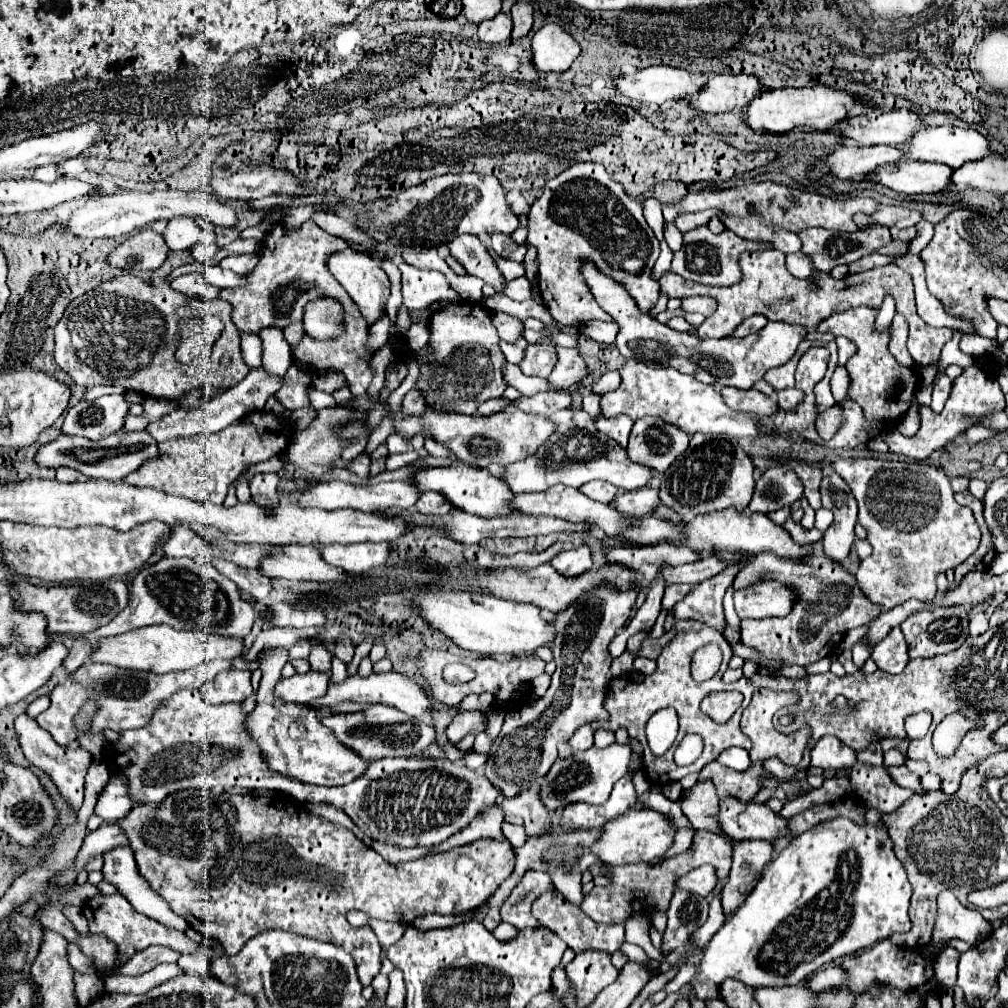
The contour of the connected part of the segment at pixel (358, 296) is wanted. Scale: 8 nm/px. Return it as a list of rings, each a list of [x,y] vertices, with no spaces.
[[[346,247],[340,253],[332,253],[332,257],[328,257],[328,269],[330,273],[336,277],[336,281],[348,291],[348,295],[356,301],[356,305],[360,307],[364,319],[372,325],[386,309],[386,301],[390,295],[390,283],[388,283],[388,275],[380,269],[378,261],[362,251],[356,251],[352,247]]]

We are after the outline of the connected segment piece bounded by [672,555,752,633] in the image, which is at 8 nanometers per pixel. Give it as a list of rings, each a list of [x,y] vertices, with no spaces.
[[[734,555],[734,559],[738,559],[738,563],[734,567],[728,567],[726,571],[722,571],[720,575],[716,575],[708,581],[696,583],[690,589],[690,593],[672,607],[674,619],[704,621],[704,623],[712,625],[716,631],[724,633],[724,625],[720,623],[720,621],[724,621],[724,607],[722,607],[724,591],[732,585],[732,581],[734,581],[736,573],[740,571],[740,567],[744,565],[744,561],[752,561],[752,557],[746,557],[746,555]]]

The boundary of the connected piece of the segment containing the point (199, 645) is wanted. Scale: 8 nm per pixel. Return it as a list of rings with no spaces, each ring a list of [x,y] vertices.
[[[150,625],[150,627],[140,627],[130,633],[118,635],[118,637],[108,637],[102,641],[100,649],[92,655],[94,663],[110,663],[116,667],[124,669],[140,669],[140,671],[152,671],[152,673],[172,673],[172,671],[184,671],[192,669],[206,659],[236,659],[244,657],[244,641],[238,637],[216,637],[214,633],[204,633],[204,631],[178,631],[172,629],[170,625]]]

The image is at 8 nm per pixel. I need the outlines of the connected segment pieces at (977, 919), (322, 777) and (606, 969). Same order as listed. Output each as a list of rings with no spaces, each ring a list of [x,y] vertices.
[[[948,889],[938,897],[938,919],[934,925],[934,941],[948,941],[952,937],[970,945],[984,941],[992,933],[992,923],[984,921],[980,911],[964,907]]]
[[[264,649],[258,655],[258,663],[264,675],[258,689],[258,705],[248,717],[248,731],[258,741],[270,769],[304,783],[320,785],[344,785],[356,777],[362,777],[372,761],[364,761],[360,753],[344,749],[344,745],[336,741],[336,735],[328,727],[320,725],[316,709],[304,709],[304,705],[288,705],[288,701],[276,701],[276,697],[272,697],[272,685],[282,679],[280,673],[288,663],[288,649]]]
[[[584,951],[578,953],[566,965],[568,979],[574,985],[574,993],[578,997],[578,1005],[586,1007],[594,1001],[594,997],[616,981],[618,969],[612,965],[610,955],[604,951]]]

